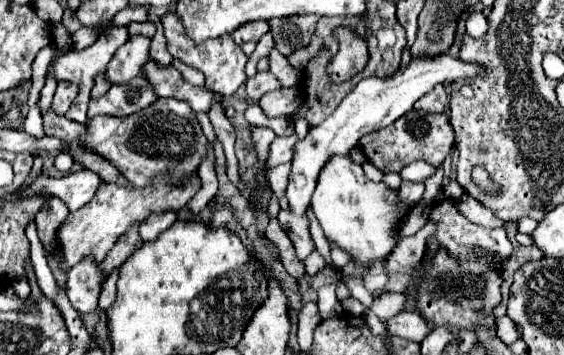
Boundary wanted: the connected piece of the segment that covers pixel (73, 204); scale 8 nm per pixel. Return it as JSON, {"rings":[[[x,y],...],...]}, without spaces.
{"rings":[[[79,169],[63,177],[49,177],[49,175],[41,174],[17,199],[50,194],[59,197],[69,211],[77,211],[87,201],[91,201],[99,185],[101,185],[101,179],[87,169]]]}

